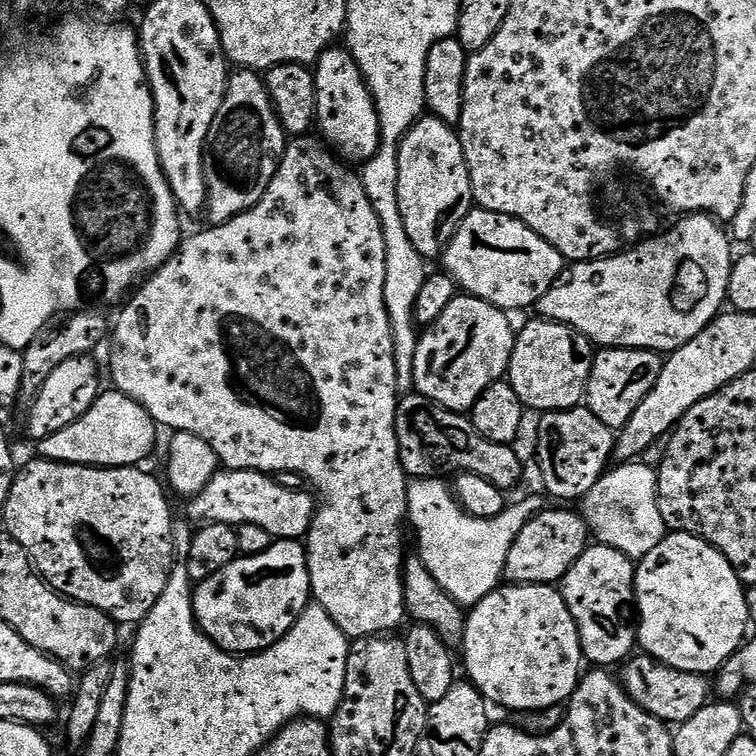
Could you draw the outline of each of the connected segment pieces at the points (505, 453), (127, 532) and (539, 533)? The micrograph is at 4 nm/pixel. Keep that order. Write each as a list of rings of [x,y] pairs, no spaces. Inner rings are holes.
[[[408,394],[399,401],[396,430],[400,461],[409,477],[432,478],[437,475],[436,468],[453,468],[453,473],[456,474],[469,472],[486,478],[486,482],[498,486],[501,492],[508,494],[511,493],[511,488],[519,486],[520,479],[524,476],[524,464],[513,445],[482,438],[467,415],[441,408],[425,396]]]
[[[35,458],[28,465],[21,467],[16,474],[16,480],[12,484],[10,494],[6,498],[6,506],[2,510],[7,535],[12,536],[26,550],[26,554],[32,560],[32,566],[44,577],[44,580],[52,587],[53,592],[59,592],[61,596],[67,596],[69,600],[77,604],[85,604],[91,608],[102,610],[111,616],[117,625],[139,625],[150,614],[150,610],[158,602],[162,590],[166,590],[166,582],[170,578],[170,570],[174,563],[172,557],[172,508],[168,505],[169,493],[165,485],[155,480],[145,469],[140,466],[131,468],[89,468],[87,464],[59,464],[53,460]]]
[[[549,507],[526,522],[506,554],[504,580],[508,584],[550,584],[559,585],[564,575],[578,562],[578,558],[590,547],[588,523],[579,511],[567,512],[567,507]]]

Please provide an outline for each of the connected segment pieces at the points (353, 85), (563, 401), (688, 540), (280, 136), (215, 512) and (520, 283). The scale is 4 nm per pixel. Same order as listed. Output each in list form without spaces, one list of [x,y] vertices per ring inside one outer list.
[[[333,46],[320,55],[320,59],[314,65],[316,73],[316,124],[323,143],[339,159],[352,166],[363,166],[373,160],[376,151],[380,148],[380,123],[378,122],[378,110],[372,100],[372,91],[368,89],[368,83],[364,80],[362,70],[358,62],[352,57],[352,53],[344,46]]]
[[[535,318],[516,333],[514,354],[506,373],[507,383],[524,403],[525,409],[546,412],[564,412],[577,407],[585,399],[592,369],[594,345],[581,332],[553,320]]]
[[[674,532],[665,535],[662,542],[658,542],[658,546],[654,546],[654,550],[650,550],[650,554],[646,554],[635,565],[636,570],[636,603],[635,611],[638,613],[638,644],[647,655],[661,660],[666,666],[674,666],[678,670],[686,670],[687,672],[698,672],[701,674],[715,674],[720,671],[720,667],[736,653],[741,644],[744,643],[749,635],[748,627],[750,621],[748,618],[748,597],[746,595],[745,585],[741,584],[738,574],[730,566],[730,562],[724,555],[717,550],[713,544],[707,544],[701,536],[691,536],[685,532]]]
[[[251,70],[233,71],[204,147],[207,223],[225,224],[253,208],[262,194],[266,194],[266,186],[270,186],[278,170],[285,147],[286,133],[276,116],[268,87],[264,85],[264,76]]]
[[[220,470],[198,495],[187,501],[188,516],[192,520],[200,520],[196,522],[210,524],[253,524],[262,526],[262,530],[266,530],[276,540],[303,541],[312,527],[312,517],[318,507],[311,495],[313,493],[308,490],[278,486],[271,475],[259,471]]]
[[[473,207],[442,257],[447,272],[467,295],[477,296],[505,310],[539,305],[540,299],[561,279],[566,261],[546,238],[506,214]]]

